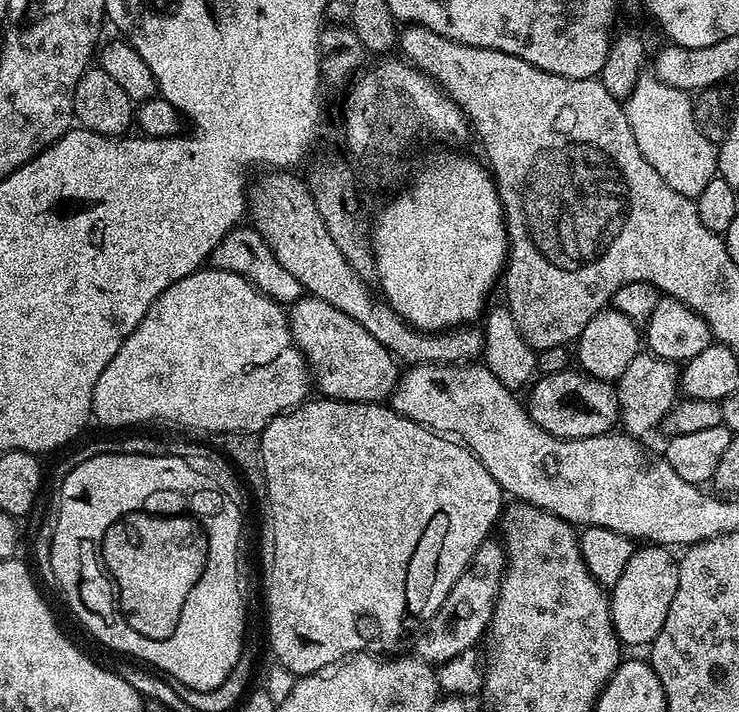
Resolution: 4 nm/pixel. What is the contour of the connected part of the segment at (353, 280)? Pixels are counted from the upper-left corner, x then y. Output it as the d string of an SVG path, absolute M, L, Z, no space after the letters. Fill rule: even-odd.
M268 170L257 175L260 177L250 184L247 211L251 227L262 234L266 246L274 250L274 258L278 258L287 272L298 278L305 293L322 298L322 302L342 310L342 314L350 314L358 326L374 334L374 338L378 338L378 342L382 342L382 346L386 346L386 350L405 365L479 361L484 351L484 333L479 327L466 326L446 333L419 332L407 324L387 300L379 295L372 296L373 289L354 274L350 262L342 258L342 250L334 246L334 238L330 238L326 230L322 214L318 214L318 206L314 206L312 192L307 183L296 175L292 170Z

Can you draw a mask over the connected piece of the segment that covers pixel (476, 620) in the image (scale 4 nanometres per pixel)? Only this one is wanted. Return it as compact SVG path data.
M496 538L485 540L484 545L476 551L475 563L461 574L458 582L454 582L442 606L438 606L435 614L415 633L415 655L419 659L439 666L454 658L454 654L462 654L467 648L476 648L479 640L481 643L485 639L488 626L492 622L496 596L500 593L500 582L504 579L505 567L506 549L503 543Z

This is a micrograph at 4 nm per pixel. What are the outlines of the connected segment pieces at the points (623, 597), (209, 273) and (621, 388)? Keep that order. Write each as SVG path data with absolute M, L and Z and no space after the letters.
M640 546L635 549L626 562L626 570L622 570L622 578L611 585L612 621L621 645L651 645L658 638L658 630L666 622L666 613L670 611L670 602L674 602L674 590L678 590L677 557L671 556L664 546Z
M205 266L194 274L186 274L174 286L170 286L163 294L152 303L150 310L138 322L138 326L122 342L118 354L110 358L110 366L102 370L98 382L94 386L92 395L92 416L100 424L105 424L108 430L124 430L127 424L144 424L147 420L169 420L172 424L181 424L184 428L201 428L204 432L254 432L261 433L264 427L284 412L291 412L299 408L301 404L309 399L308 384L310 388L310 369L307 360L300 352L300 346L294 342L292 327L288 324L288 312L285 305L279 304L265 292L258 291L255 286L246 278L234 274L230 270Z
M641 351L626 366L615 385L620 403L619 427L633 438L644 438L647 432L659 429L664 423L665 414L675 406L680 386L680 368L673 361L660 360L651 352Z

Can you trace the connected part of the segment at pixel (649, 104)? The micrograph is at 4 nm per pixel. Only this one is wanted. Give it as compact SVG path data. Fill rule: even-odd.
M642 74L623 105L630 130L634 130L634 142L642 150L642 158L658 170L666 186L695 198L706 190L706 182L717 176L717 145L709 142L698 130L692 113L693 97L674 86L666 86L654 74Z

